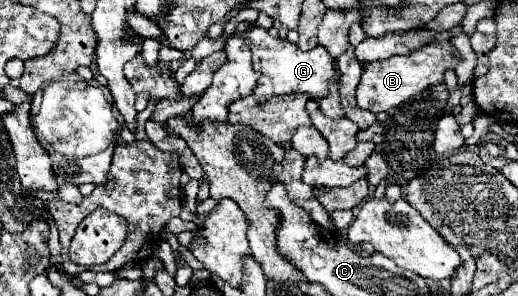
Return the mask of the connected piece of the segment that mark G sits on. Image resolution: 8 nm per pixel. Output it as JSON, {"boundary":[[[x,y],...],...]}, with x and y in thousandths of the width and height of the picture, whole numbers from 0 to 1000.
{"boundary":[[[488,84],[473,132],[485,145],[488,179],[488,233],[504,247],[496,287],[492,287],[492,334],[527,328],[527,321],[554,321],[554,314],[597,314],[600,334],[616,341],[635,314],[635,274],[639,260],[654,260],[654,240],[639,226],[639,186],[627,159],[612,152],[600,172],[581,172],[569,145],[542,132],[539,118],[519,118],[515,98],[504,98]]]}

